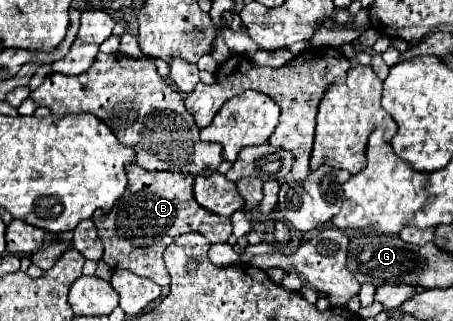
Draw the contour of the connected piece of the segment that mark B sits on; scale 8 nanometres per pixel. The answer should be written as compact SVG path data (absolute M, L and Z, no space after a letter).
M138 164L126 166L128 186L114 204L114 210L94 212L94 224L98 228L98 236L104 244L102 260L110 268L124 268L138 276L150 278L160 286L170 284L170 274L164 264L164 250L186 232L198 232L206 236L212 244L226 242L232 234L230 218L222 218L218 214L210 214L210 210L202 210L192 194L194 178L190 174L174 174L174 172L148 172Z

